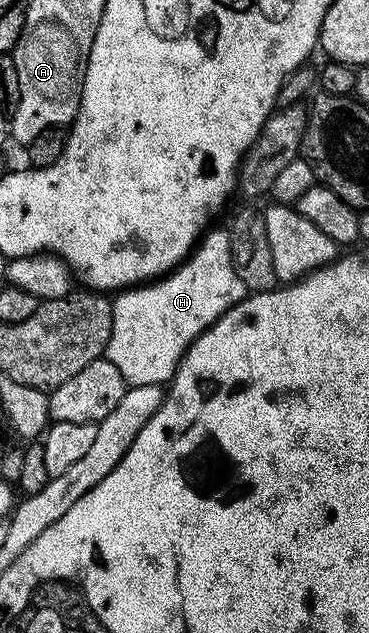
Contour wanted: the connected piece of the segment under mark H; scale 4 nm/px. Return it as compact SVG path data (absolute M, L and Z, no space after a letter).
M226 228L213 232L210 230L173 273L143 286L132 286L114 296L111 335L104 352L106 360L115 364L128 386L167 383L172 380L173 373L191 342L233 305L244 300L248 291L233 264L231 233Z

